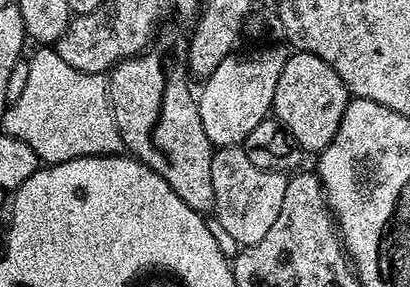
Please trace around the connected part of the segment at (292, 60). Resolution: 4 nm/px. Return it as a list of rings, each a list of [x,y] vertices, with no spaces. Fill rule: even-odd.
[[[294,51],[286,55],[284,69],[280,69],[272,115],[281,121],[286,132],[303,152],[317,153],[324,150],[328,141],[332,141],[336,135],[340,117],[344,115],[344,109],[351,98],[344,81],[340,81],[336,69],[332,69],[328,61],[320,61],[320,57],[307,51]]]

